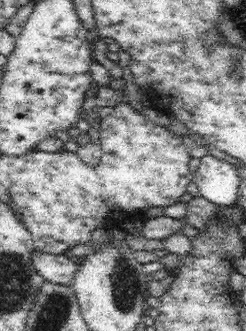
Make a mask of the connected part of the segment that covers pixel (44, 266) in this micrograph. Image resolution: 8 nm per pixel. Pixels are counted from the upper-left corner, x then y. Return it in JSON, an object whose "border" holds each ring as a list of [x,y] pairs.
{"border":[[[35,249],[31,254],[36,271],[45,281],[57,284],[72,283],[79,265],[74,263],[65,253],[47,254]]]}

